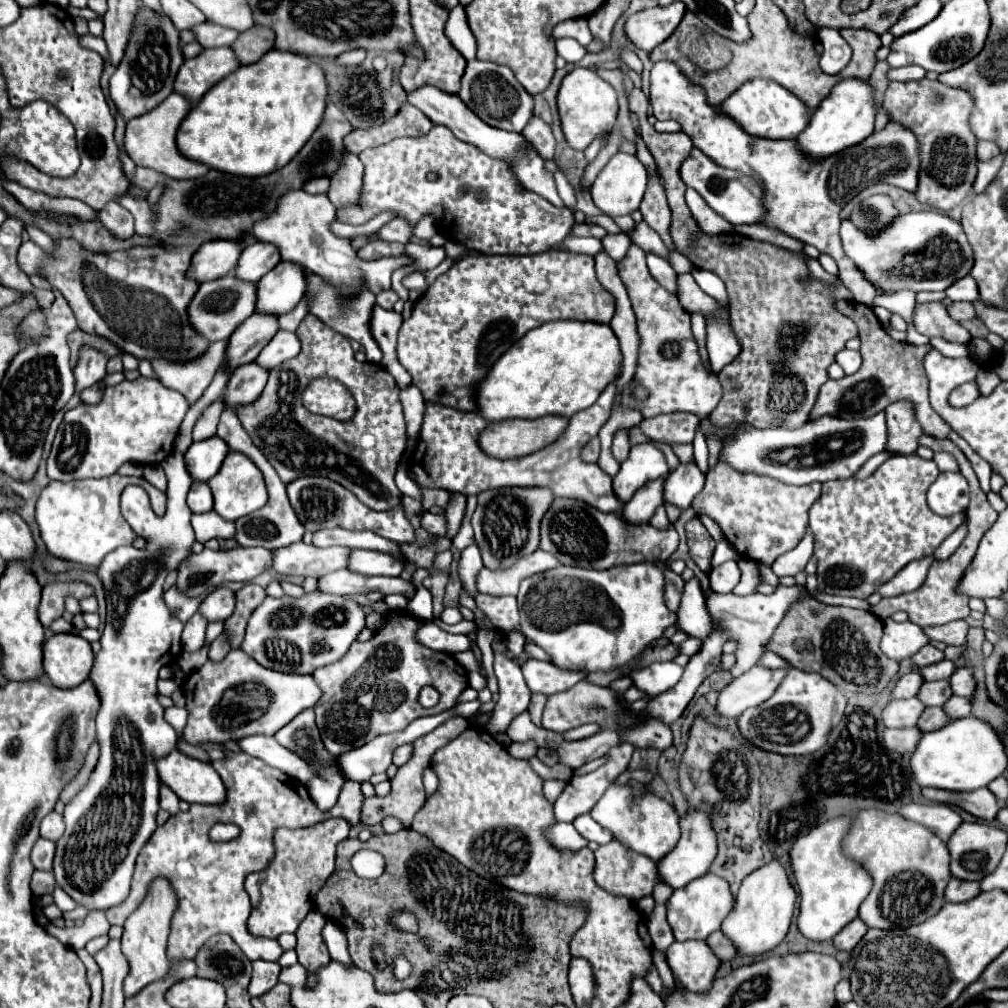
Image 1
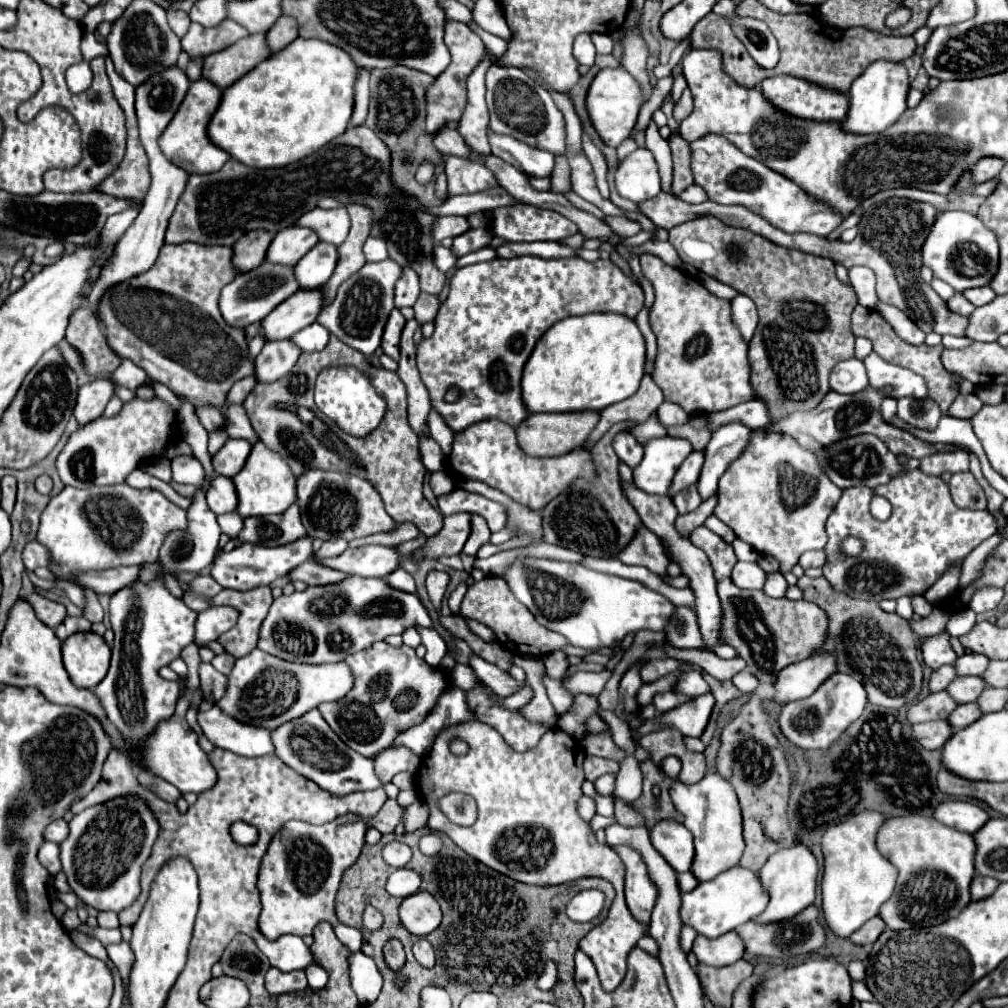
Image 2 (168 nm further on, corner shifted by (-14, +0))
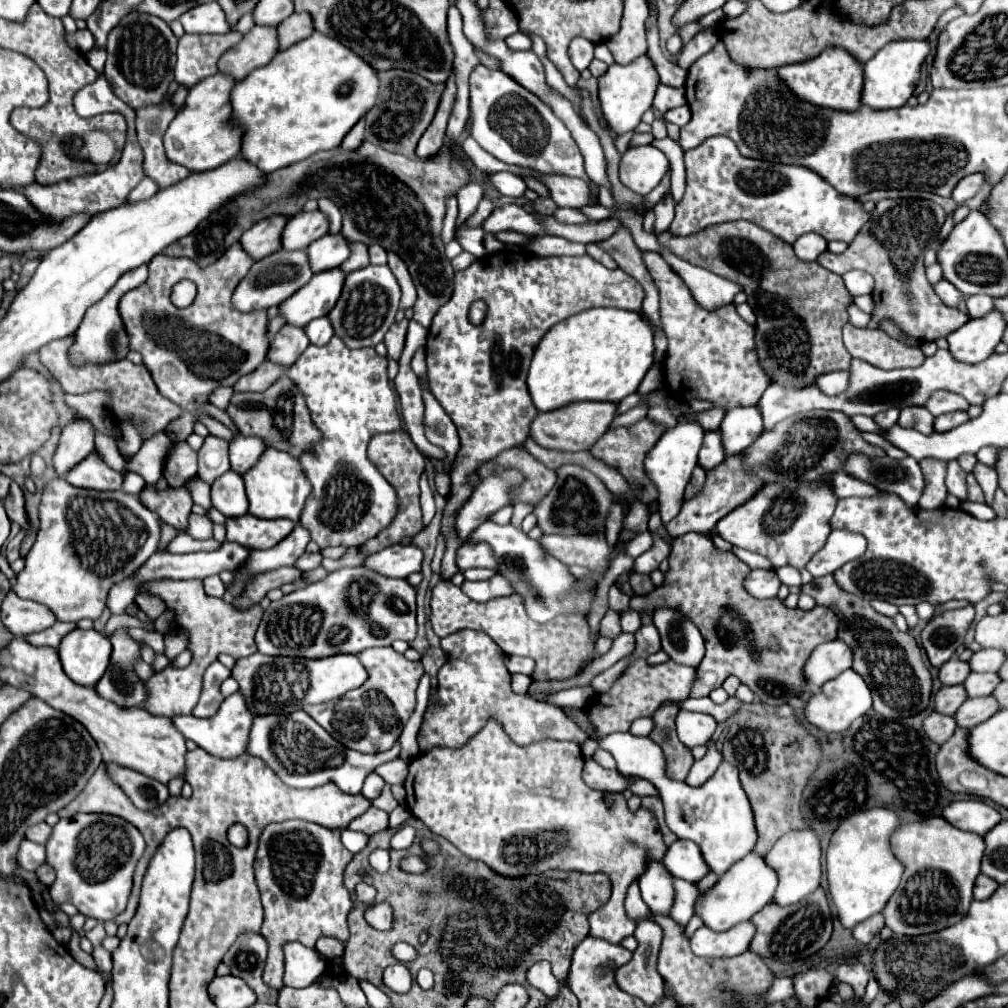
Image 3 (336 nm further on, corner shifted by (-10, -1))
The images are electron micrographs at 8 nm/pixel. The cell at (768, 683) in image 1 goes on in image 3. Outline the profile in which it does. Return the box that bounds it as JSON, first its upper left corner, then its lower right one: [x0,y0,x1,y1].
[805,640,853,686]

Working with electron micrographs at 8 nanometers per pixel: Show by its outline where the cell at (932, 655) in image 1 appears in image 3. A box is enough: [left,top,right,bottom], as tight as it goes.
[921,606,975,666]

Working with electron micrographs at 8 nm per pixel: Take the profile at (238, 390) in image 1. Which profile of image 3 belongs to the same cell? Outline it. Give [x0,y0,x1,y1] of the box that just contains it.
[267,324,309,366]

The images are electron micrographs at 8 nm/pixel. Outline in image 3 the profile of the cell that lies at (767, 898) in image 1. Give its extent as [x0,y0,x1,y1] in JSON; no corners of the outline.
[765,828,821,906]

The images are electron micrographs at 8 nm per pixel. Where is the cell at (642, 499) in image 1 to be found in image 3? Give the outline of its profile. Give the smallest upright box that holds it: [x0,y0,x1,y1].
[699,428,725,470]

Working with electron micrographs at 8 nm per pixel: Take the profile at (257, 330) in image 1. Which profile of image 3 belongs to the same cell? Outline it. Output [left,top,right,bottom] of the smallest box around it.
[281,268,345,326]

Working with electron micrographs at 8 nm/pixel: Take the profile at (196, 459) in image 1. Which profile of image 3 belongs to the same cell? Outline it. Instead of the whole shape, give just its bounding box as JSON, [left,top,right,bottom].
[229,436,267,474]

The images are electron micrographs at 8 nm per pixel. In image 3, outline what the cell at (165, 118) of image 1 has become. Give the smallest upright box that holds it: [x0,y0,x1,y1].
[163,72,243,172]

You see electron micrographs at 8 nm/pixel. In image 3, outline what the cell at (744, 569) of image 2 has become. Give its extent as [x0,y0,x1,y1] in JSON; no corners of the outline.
[747,570,781,598]

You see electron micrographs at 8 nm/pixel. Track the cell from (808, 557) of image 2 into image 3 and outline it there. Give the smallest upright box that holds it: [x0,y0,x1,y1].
[807,530,865,578]

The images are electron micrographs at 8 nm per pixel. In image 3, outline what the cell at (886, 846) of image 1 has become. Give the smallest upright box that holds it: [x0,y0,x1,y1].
[885,816,985,936]

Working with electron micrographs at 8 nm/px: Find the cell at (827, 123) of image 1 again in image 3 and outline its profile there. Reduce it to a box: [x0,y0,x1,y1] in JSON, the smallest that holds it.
[861,40,931,110]

